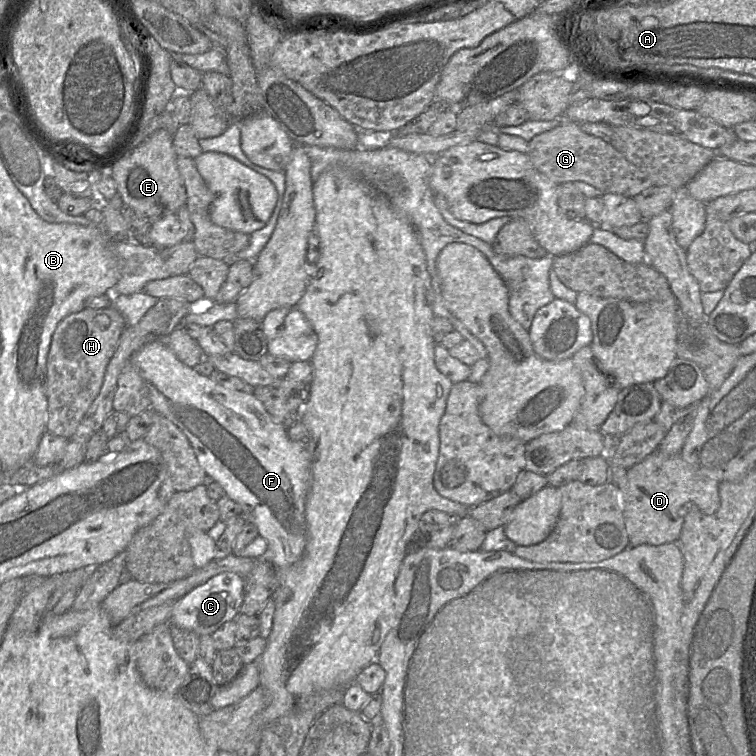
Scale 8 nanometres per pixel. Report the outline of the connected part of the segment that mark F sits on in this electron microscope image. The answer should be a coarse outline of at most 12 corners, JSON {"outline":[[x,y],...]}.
{"outline":[[164,339],[130,362],[268,543],[303,556],[308,445]]}

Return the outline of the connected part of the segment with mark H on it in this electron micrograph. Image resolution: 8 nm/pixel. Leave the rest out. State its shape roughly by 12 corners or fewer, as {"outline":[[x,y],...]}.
{"outline":[[113,305],[57,325],[46,432],[74,435],[126,326]]}

